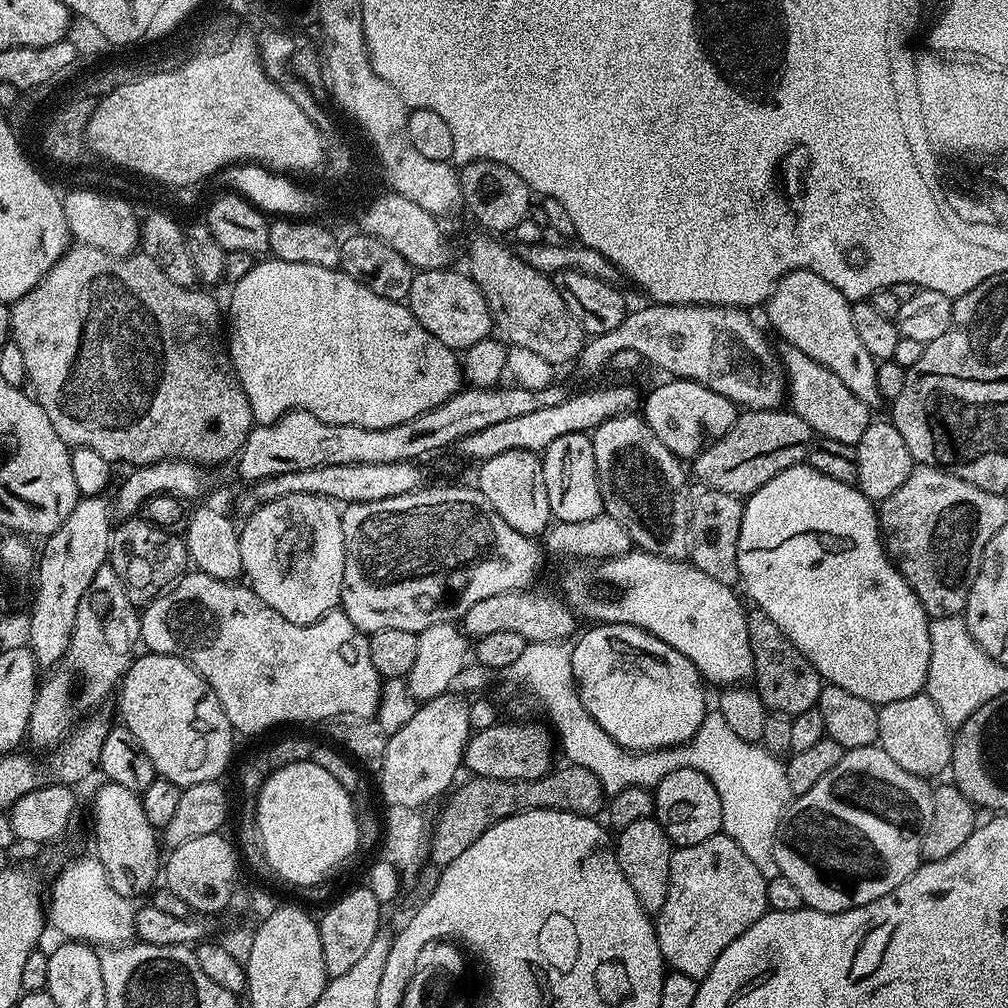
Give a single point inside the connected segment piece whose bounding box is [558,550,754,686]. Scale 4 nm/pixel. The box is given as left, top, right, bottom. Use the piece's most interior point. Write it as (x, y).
(672, 599)

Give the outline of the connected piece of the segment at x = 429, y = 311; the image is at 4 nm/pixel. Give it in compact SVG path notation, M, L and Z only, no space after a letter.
M451 267L417 271L410 282L410 294L406 303L414 318L418 318L418 322L422 322L422 326L426 326L426 330L438 338L438 342L446 342L446 346L454 350L466 350L489 339L494 328L493 319L482 290L469 273L464 270L452 271Z

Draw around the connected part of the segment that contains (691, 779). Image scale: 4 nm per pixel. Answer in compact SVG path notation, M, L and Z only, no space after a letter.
M679 768L666 774L654 789L654 799L656 802L654 818L662 826L662 830L668 835L673 845L683 846L706 842L706 838L717 835L724 827L722 802L718 802L718 790L714 790L714 782L710 782L710 778L706 778L706 774L702 774L698 770Z

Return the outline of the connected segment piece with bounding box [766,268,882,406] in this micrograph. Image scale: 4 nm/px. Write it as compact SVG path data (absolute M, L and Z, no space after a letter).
M799 268L785 274L776 283L772 297L766 302L768 320L772 328L785 341L785 345L802 350L814 362L826 366L850 389L850 394L863 404L881 403L878 388L877 361L862 346L851 320L853 305L826 278L814 274L809 268Z

